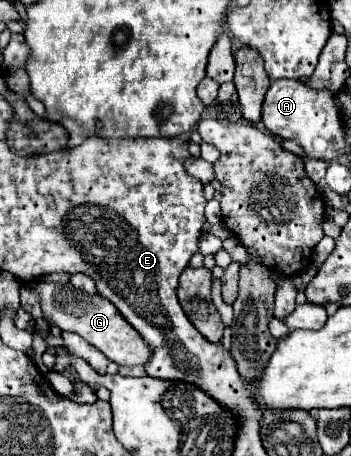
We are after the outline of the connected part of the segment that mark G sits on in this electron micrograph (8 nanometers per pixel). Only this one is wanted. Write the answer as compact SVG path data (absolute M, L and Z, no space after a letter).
M39 282L33 290L41 292L43 314L47 314L55 326L59 326L65 332L77 332L115 364L133 366L133 364L149 362L153 350L145 344L141 334L133 326L129 326L129 322L125 322L121 312L111 302L107 302L107 298L103 298L101 294L91 296L85 294L83 290L77 290L71 284L61 284L61 282L49 282L49 284Z

